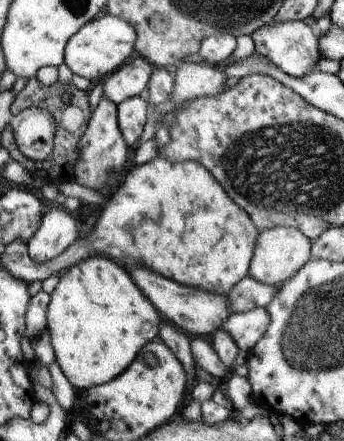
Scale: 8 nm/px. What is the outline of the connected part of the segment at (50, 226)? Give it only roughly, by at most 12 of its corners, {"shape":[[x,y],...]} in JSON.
{"shape":[[53,205],[27,241],[27,254],[43,264],[78,239],[78,223]]}

